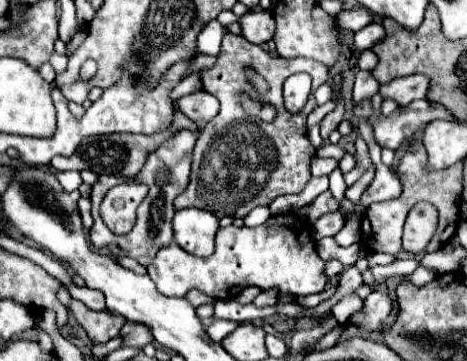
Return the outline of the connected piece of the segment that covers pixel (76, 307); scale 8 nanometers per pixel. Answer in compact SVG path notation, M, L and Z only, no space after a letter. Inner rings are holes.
M67 288L59 290L59 300L73 312L79 326L85 328L85 332L89 334L89 338L95 344L105 344L111 338L119 336L121 326L127 322L125 318L121 318L121 314L111 314L109 310L95 312L95 310L87 308L83 302L73 300L67 292Z

